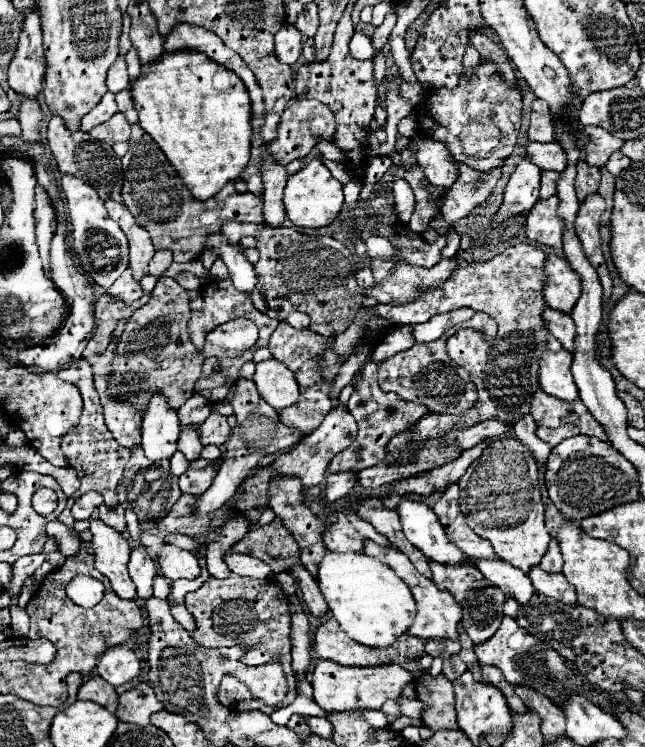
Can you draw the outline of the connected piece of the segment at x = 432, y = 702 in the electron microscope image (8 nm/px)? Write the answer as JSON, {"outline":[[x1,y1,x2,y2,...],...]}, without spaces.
{"outline":[[424,673,414,681,416,697,428,703,428,709,422,713,422,723,432,731,440,729,458,729,456,711,454,711,454,687,442,673,430,675]]}

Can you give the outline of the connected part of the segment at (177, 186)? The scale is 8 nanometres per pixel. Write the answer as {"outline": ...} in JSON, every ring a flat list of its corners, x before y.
{"outline":[[132,125,132,137,128,143,130,149,122,157,122,201,136,217,138,225,150,233,154,247,170,249,174,253,174,261,182,263,198,259,204,249,204,237,218,233,224,221,234,219,238,223,262,223,262,199,252,193,236,193,234,183,228,183,214,199,192,199,190,191,182,185,156,141,140,125]]}

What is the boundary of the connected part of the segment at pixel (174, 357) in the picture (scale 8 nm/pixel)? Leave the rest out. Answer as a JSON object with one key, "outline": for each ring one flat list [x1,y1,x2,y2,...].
{"outline":[[172,277,158,279,152,299,140,307,126,323,124,333,118,341,116,359,112,363,114,381,110,385,110,395,118,399,128,399,142,413,146,409,148,397,134,397,138,391,164,393,172,409,180,409,194,391,194,383,202,371,202,353,192,345,188,333,190,321,190,297,184,287,180,287]]}

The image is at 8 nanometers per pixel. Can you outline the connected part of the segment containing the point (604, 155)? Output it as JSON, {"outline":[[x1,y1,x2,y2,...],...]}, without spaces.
{"outline":[[590,125,584,129,584,133,590,135,590,143,588,143,588,149,586,149,586,163,588,165,596,165,596,167,602,167,608,157,618,151,624,141,622,139,616,139,612,137,612,133,608,133,606,129,600,129,596,125]]}

